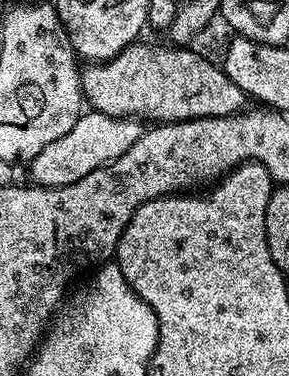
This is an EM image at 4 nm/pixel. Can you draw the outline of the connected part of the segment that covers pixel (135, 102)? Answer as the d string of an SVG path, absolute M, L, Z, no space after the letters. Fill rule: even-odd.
M132 43L112 59L90 62L81 69L82 94L93 111L132 116L143 122L177 122L230 116L247 107L244 90L215 61L213 64L208 57L193 52L193 47L161 48L158 44L142 43Z

